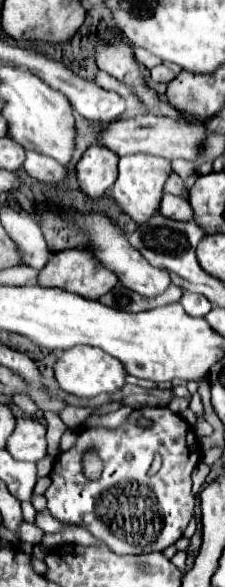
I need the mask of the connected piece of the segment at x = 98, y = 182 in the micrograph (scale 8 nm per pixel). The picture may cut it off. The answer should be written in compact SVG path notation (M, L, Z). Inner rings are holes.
M91 145L75 167L79 191L91 199L99 199L117 179L117 155L103 145Z

